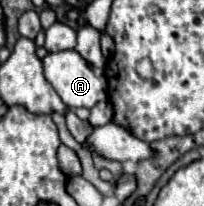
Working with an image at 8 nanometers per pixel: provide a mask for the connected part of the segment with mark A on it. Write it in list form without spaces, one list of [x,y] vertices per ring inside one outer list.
[[[74,50],[54,52],[54,54],[48,54],[42,62],[44,62],[46,80],[58,92],[58,96],[62,98],[62,102],[66,106],[70,106],[70,108],[92,108],[96,102],[108,98],[104,70],[90,66],[78,52],[74,52]]]

